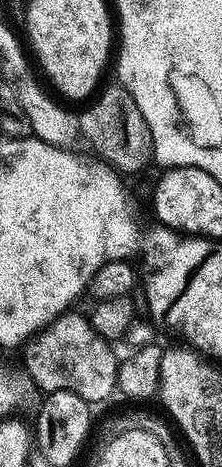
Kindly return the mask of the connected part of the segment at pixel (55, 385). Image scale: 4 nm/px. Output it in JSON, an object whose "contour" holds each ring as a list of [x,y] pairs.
{"contour":[[[66,312],[58,316],[54,322],[50,322],[48,326],[44,329],[38,330],[31,338],[24,343],[23,351],[25,350],[25,370],[24,373],[27,375],[29,373],[29,378],[34,382],[35,385],[41,389],[41,392],[45,394],[54,394],[60,390],[66,390],[67,392],[75,392],[75,396],[79,396],[83,401],[96,404],[96,402],[101,402],[104,398],[114,397],[116,388],[117,388],[117,363],[119,361],[119,354],[116,354],[113,351],[114,347],[110,343],[106,342],[103,336],[99,336],[99,332],[95,332],[95,328],[89,322],[88,318],[85,318],[83,315],[77,315],[72,312]]]}

